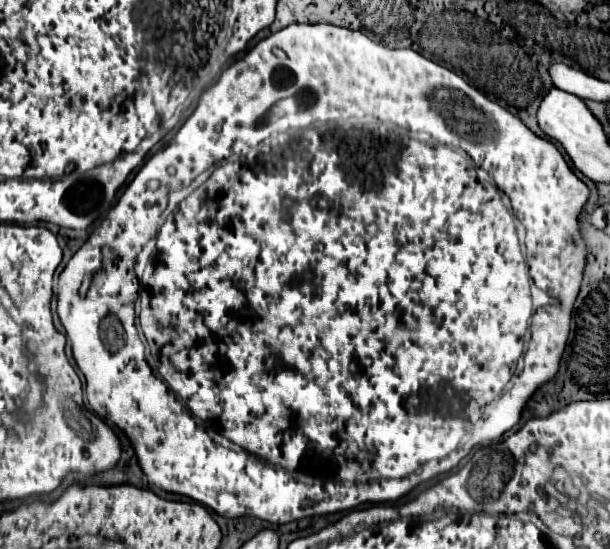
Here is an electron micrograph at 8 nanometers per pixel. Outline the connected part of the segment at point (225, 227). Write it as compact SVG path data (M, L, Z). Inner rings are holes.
M292 23L286 29L261 39L240 61L234 61L225 69L220 79L202 93L198 107L178 129L172 143L152 155L146 165L176 167L176 181L192 181L202 171L216 167L231 156L242 156L243 159L228 161L214 169L214 173L184 201L182 192L186 192L189 186L168 193L168 187L158 183L166 181L166 177L160 175L160 169L156 173L150 171L152 175L148 185L142 181L146 179L146 171L142 171L136 181L128 184L118 205L108 213L102 225L94 229L90 239L68 261L58 279L58 317L64 327L66 343L72 345L76 366L86 377L88 404L105 423L108 422L109 427L114 425L128 435L148 483L168 493L188 495L228 519L250 515L276 525L314 515L350 511L362 503L390 503L410 493L420 483L457 467L476 445L483 447L499 442L502 435L520 421L522 411L536 389L556 377L570 335L574 301L586 267L588 249L582 239L578 217L590 197L590 189L574 175L552 141L534 135L518 117L470 87L462 77L412 49L390 49L382 41L372 41L368 39L368 33L358 29L332 23ZM436 89L450 89L450 97L468 97L472 103L474 113L460 113L460 137L450 129L444 115L430 107L430 95L434 95ZM278 99L292 99L292 111L272 119L268 111ZM338 153L346 153L346 157L339 161ZM157 233L156 257L144 271L146 295L137 317L134 304L140 280L134 275L134 261ZM108 239L110 247L118 255L112 263L104 263L100 251L102 245L108 245ZM137 322L146 344L138 337ZM524 345L524 371L514 375L516 361L520 359ZM146 350L154 357L156 373L160 373L166 383L158 381L152 373L146 361ZM170 389L182 401L178 401ZM212 433L222 435L234 447L216 443ZM296 475L310 477L310 483L298 481Z

